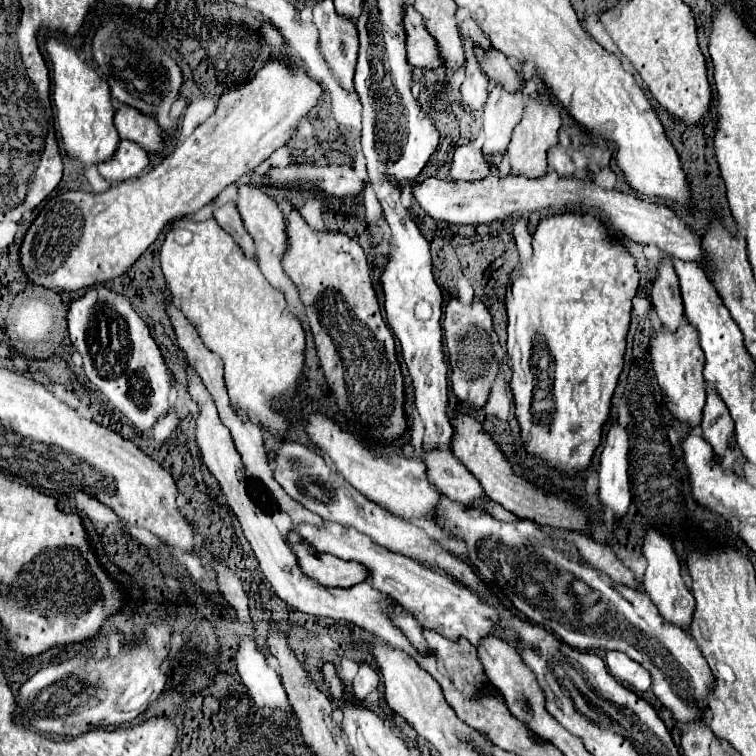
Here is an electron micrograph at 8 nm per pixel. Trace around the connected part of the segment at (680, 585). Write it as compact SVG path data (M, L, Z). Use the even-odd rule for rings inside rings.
M646 530L644 532L644 544L642 544L644 556L648 560L648 570L644 576L644 586L654 604L658 606L664 620L674 622L676 626L690 626L690 618L694 612L694 596L688 590L684 578L680 576L680 562L678 556L670 544L670 540L660 534L658 530Z

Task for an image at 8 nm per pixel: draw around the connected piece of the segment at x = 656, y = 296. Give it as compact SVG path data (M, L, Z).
M662 258L658 264L658 274L652 286L652 304L666 328L676 330L678 326L682 326L684 310L682 310L680 286L670 258Z

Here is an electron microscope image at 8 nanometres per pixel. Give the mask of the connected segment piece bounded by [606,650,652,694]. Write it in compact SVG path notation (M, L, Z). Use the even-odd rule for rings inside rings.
M612 650L606 654L606 666L616 680L620 680L624 686L634 690L636 694L646 692L652 684L648 670L644 670L642 666L638 666L638 662L632 662L632 658L628 658L626 654L618 650Z

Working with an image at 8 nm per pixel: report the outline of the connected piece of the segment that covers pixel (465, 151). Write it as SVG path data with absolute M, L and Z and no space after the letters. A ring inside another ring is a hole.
M464 144L458 146L454 152L454 164L450 170L450 178L466 178L466 180L482 180L488 176L492 168L496 168L502 160L504 154L496 154L490 160L484 158L482 150L476 148L474 144Z

